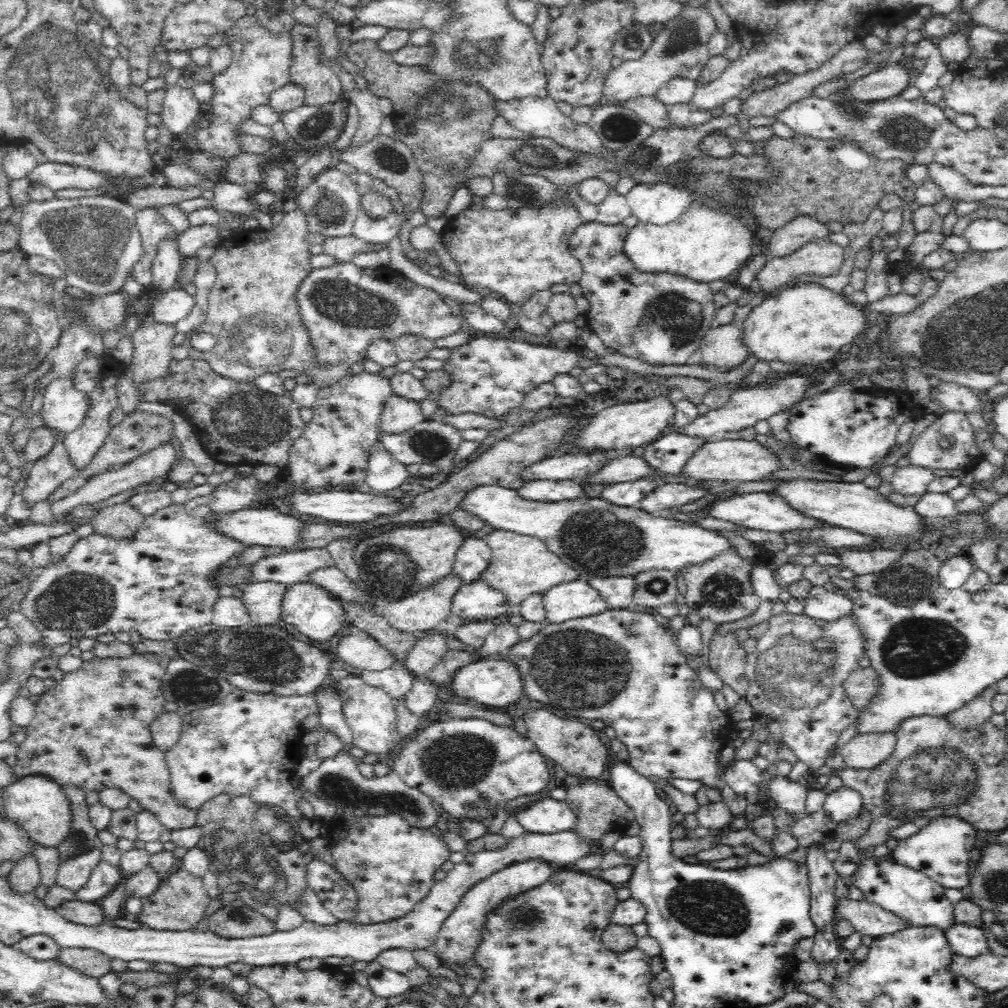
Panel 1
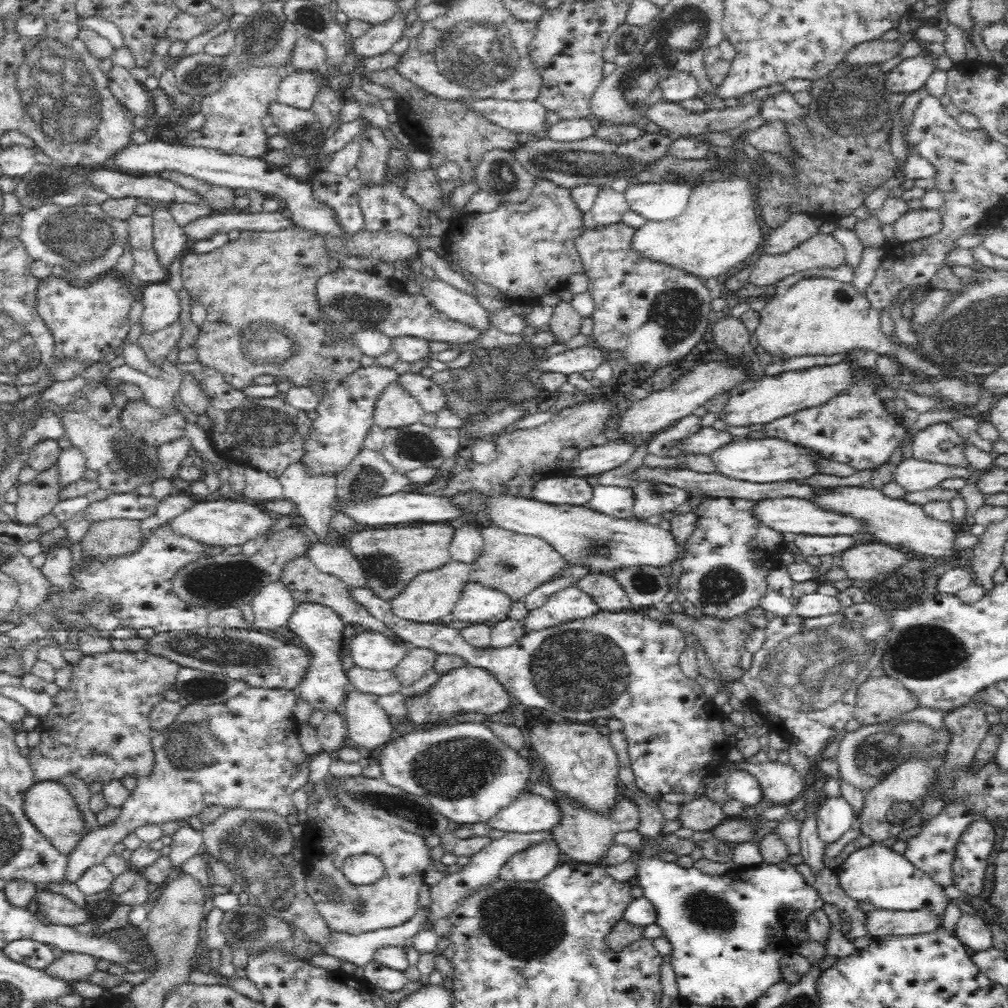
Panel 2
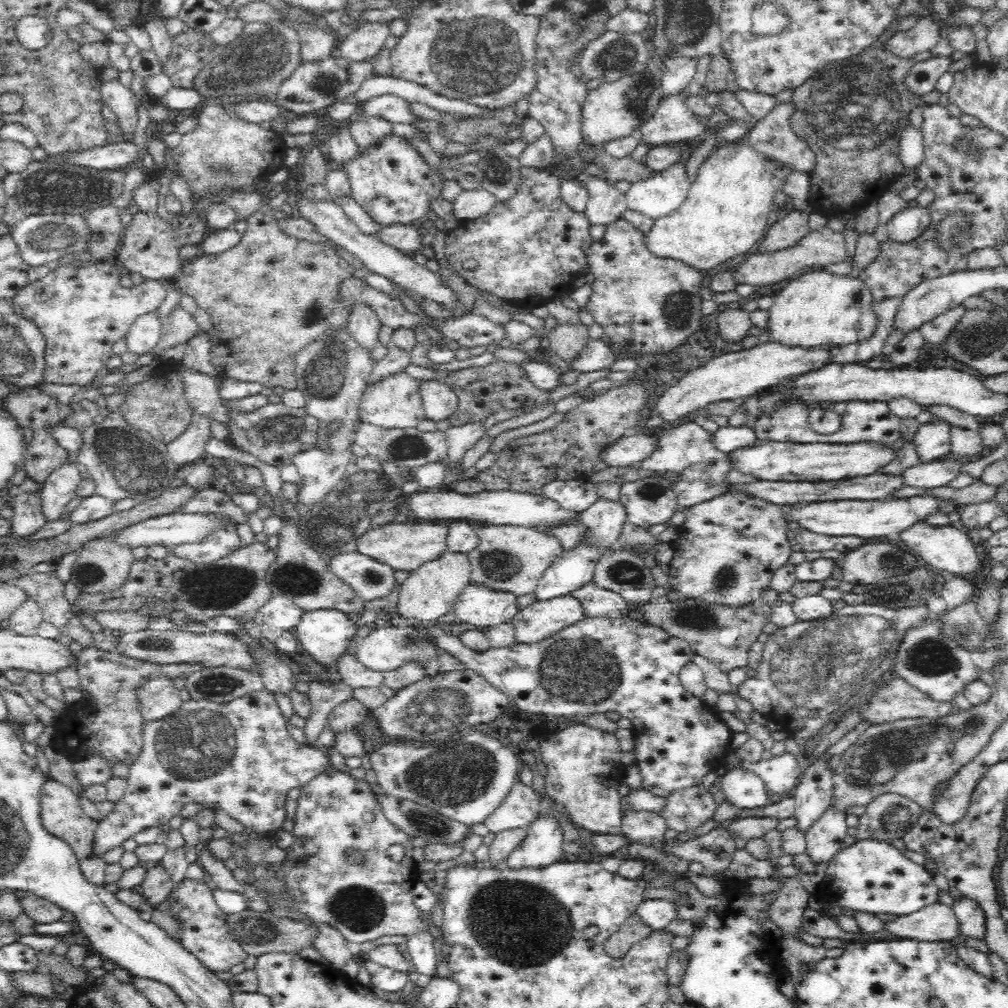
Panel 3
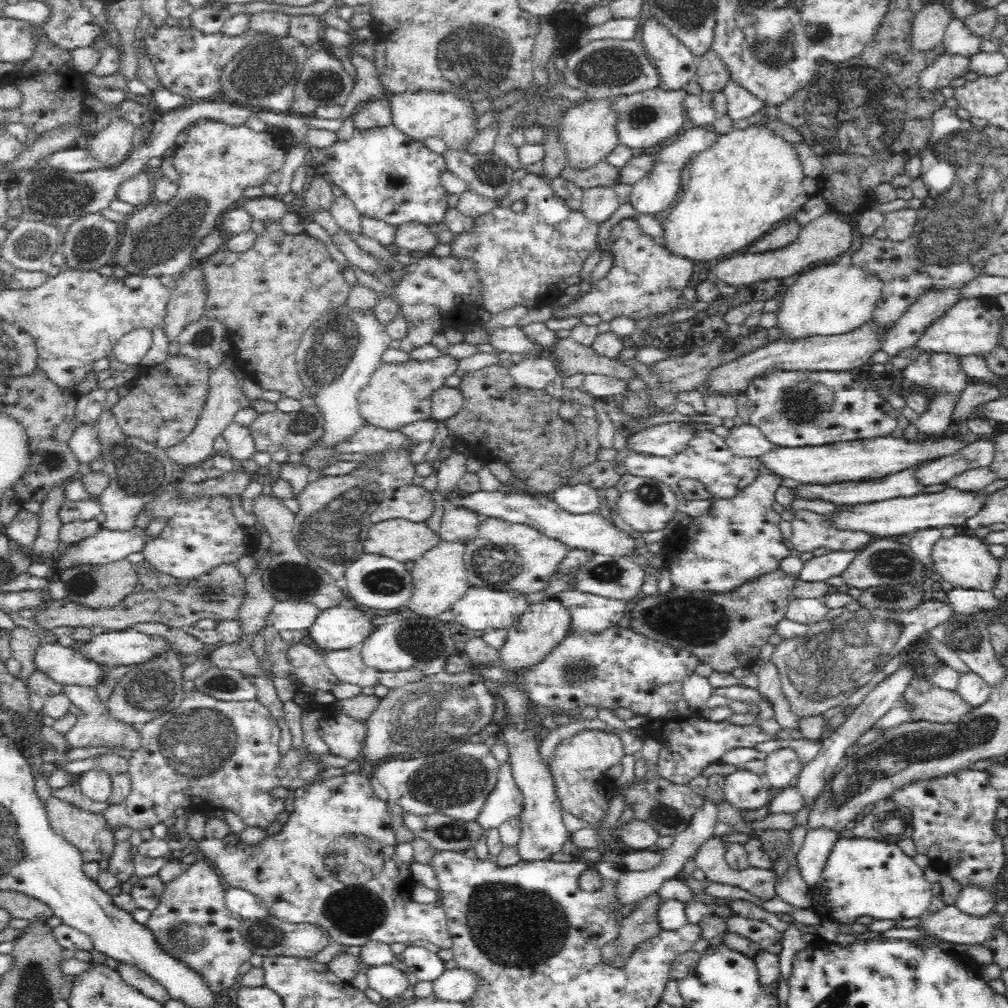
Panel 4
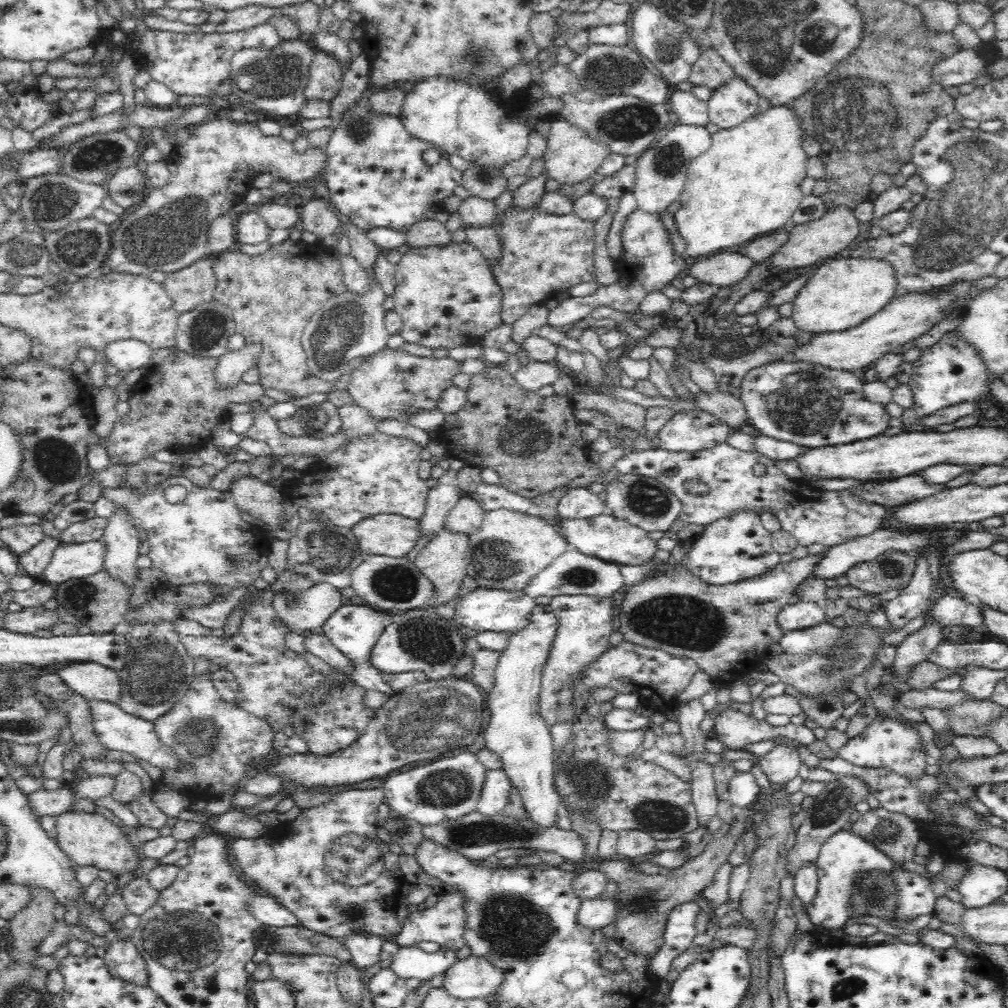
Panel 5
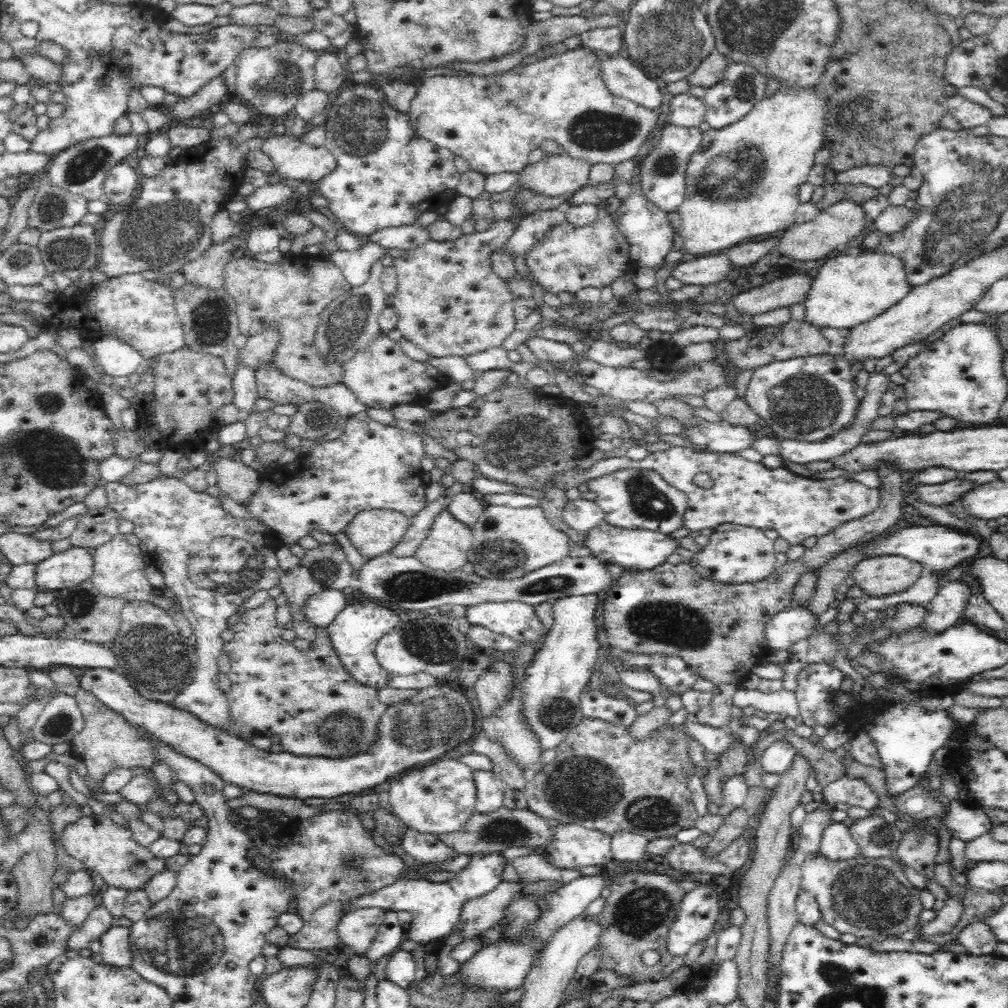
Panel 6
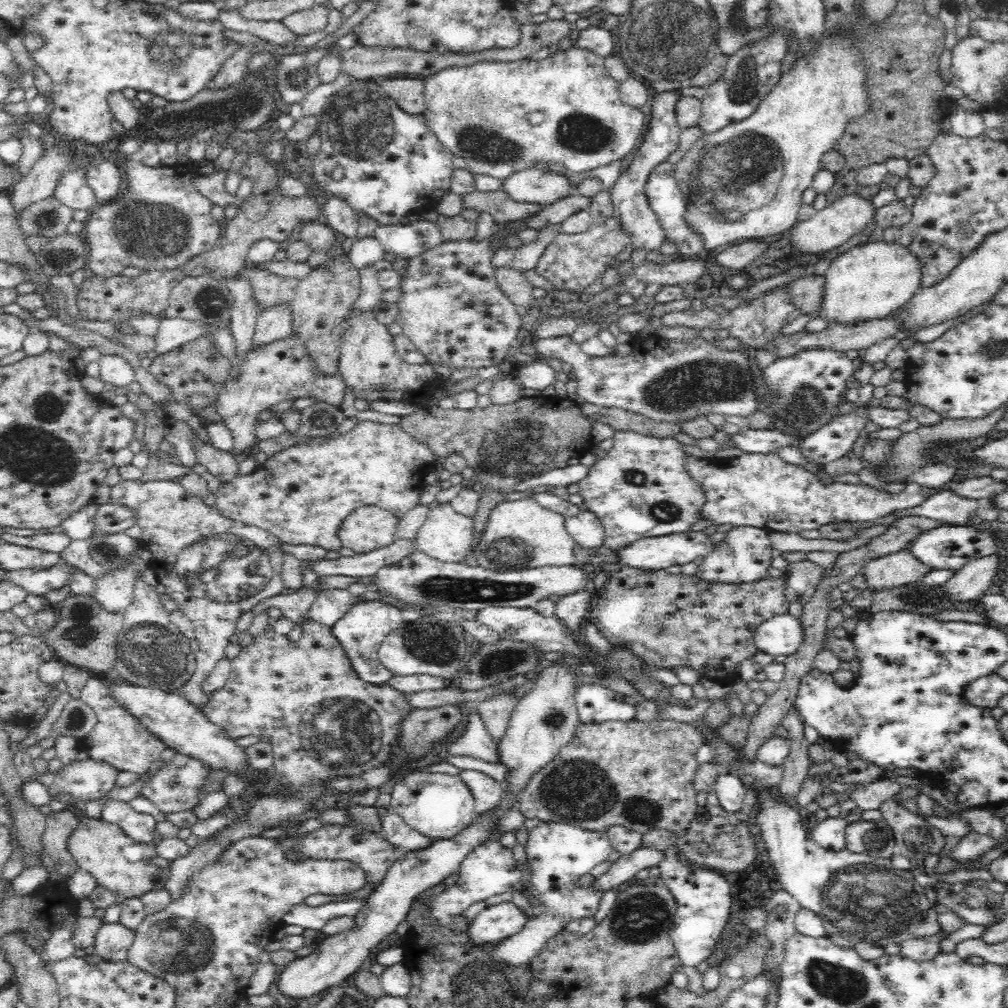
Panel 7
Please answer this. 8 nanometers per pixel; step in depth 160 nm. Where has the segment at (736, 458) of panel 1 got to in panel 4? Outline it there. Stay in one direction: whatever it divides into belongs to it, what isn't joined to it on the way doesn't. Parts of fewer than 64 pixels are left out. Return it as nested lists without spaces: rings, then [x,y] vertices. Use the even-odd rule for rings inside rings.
[[[953,433],[940,439],[925,439],[922,442],[906,441],[902,437],[888,435],[818,446],[779,447],[771,449],[770,453],[763,454],[757,460],[765,464],[768,472],[790,480],[798,480],[802,484],[836,484],[878,480],[894,472],[915,469],[924,463],[958,453],[967,444],[967,441],[957,438]]]

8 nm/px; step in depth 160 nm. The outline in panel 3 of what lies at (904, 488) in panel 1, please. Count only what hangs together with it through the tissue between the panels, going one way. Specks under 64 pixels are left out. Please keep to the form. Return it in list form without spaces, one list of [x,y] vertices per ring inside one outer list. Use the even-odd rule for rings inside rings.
[[[948,457],[942,460],[920,463],[902,473],[904,485],[933,489],[946,486],[962,470],[963,460]]]

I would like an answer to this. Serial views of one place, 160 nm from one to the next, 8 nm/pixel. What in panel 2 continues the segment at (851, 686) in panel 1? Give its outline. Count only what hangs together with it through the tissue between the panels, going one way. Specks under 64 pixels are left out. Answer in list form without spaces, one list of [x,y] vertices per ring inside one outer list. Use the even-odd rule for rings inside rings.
[[[882,676],[859,686],[854,719],[862,726],[888,723],[919,708],[910,692],[898,680]]]

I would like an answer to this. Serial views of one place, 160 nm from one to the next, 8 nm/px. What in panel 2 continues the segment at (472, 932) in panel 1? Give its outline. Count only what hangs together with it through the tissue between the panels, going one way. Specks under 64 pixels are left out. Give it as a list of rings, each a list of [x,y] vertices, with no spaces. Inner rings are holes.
[[[544,839],[525,851],[511,856],[501,868],[498,879],[530,882],[544,878],[560,862],[561,850],[552,839]]]

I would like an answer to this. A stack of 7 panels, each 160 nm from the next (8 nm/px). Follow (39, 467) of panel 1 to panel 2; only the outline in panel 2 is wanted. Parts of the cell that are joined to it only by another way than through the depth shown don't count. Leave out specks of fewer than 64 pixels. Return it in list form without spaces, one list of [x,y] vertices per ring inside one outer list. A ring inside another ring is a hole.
[[[58,464],[40,472],[33,481],[22,484],[17,489],[19,497],[15,503],[15,522],[24,526],[35,525],[42,516],[52,513],[52,508],[60,502]]]

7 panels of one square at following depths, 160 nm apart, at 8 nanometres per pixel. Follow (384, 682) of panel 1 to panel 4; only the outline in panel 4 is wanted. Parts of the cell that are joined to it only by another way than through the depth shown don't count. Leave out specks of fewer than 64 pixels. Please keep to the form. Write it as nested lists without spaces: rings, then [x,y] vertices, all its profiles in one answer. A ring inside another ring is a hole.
[[[359,645],[342,651],[322,651],[326,667],[346,684],[354,684],[360,688],[378,684],[378,672],[364,665]]]

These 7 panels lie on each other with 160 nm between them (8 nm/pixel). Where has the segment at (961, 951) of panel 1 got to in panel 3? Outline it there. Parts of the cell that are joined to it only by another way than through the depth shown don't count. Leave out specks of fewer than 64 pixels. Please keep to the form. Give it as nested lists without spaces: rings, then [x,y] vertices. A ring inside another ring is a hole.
[[[960,897],[953,900],[952,907],[958,919],[962,938],[984,940],[986,936],[985,914],[976,900]]]

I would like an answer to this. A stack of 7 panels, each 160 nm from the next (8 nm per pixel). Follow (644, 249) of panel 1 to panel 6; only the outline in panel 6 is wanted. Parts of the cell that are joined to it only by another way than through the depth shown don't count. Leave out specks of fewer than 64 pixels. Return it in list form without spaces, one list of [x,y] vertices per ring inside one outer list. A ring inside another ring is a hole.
[[[810,87],[809,89],[799,88],[798,90],[779,89],[771,97],[764,97],[760,102],[757,102],[754,108],[744,118],[738,120],[738,122],[734,122],[734,124],[718,130],[710,129],[703,132],[700,146],[690,157],[687,164],[686,197],[677,211],[680,219],[682,219],[681,234],[684,237],[684,250],[686,250],[686,253],[696,254],[697,257],[702,257],[702,254],[711,255],[716,250],[730,249],[738,244],[742,244],[742,242],[748,242],[754,236],[762,240],[762,238],[767,238],[779,230],[786,231],[795,225],[795,213],[801,204],[799,189],[808,183],[808,176],[815,164],[814,156],[820,148],[823,148],[822,132],[826,128],[826,109],[824,108],[826,108],[826,100],[818,98],[814,87]]]

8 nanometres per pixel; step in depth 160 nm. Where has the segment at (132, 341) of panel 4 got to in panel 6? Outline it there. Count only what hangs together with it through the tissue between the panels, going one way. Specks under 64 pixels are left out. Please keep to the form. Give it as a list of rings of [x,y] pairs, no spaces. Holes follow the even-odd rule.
[[[102,336],[93,341],[92,349],[98,364],[102,366],[104,372],[112,377],[126,376],[134,374],[138,365],[143,365],[145,358],[128,342],[120,342],[117,338]]]

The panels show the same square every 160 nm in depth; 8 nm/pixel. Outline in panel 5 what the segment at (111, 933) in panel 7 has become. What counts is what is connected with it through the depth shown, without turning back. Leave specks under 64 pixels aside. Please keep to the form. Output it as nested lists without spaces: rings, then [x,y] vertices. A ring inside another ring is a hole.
[[[129,939],[109,944],[103,961],[112,976],[140,986],[148,984],[145,959]]]

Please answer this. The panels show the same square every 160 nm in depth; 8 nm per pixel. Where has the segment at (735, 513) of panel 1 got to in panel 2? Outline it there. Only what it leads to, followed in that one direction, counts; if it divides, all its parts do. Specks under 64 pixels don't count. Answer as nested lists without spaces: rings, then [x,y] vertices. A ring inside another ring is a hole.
[[[788,496],[771,497],[768,500],[754,501],[754,518],[762,521],[766,527],[772,528],[780,534],[792,532],[796,535],[810,535],[810,536],[852,536],[856,532],[863,532],[862,523],[848,515],[840,515],[832,511],[810,503],[808,498],[806,500],[801,498],[790,498]]]

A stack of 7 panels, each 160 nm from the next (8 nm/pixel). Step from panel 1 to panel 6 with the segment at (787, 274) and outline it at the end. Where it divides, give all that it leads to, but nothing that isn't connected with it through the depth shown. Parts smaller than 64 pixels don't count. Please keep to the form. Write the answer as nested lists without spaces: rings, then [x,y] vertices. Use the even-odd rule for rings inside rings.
[[[842,200],[824,211],[820,211],[815,220],[810,220],[805,224],[795,224],[785,231],[780,238],[779,254],[788,256],[792,260],[818,260],[825,258],[832,252],[837,252],[837,247],[846,245],[859,235],[866,226],[866,216],[864,210],[858,204],[850,200]],[[724,254],[704,255],[696,260],[678,263],[672,270],[672,276],[685,285],[704,286],[725,279],[733,266]]]

